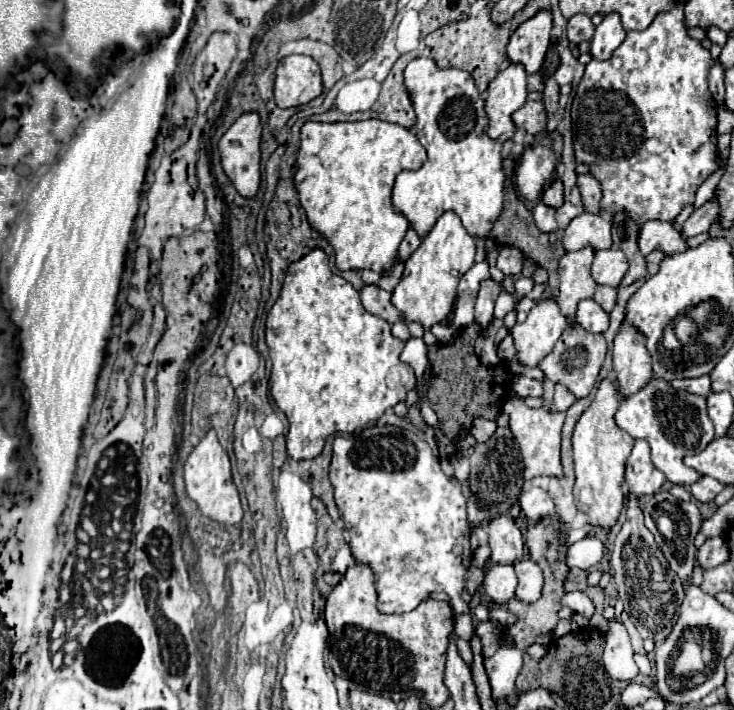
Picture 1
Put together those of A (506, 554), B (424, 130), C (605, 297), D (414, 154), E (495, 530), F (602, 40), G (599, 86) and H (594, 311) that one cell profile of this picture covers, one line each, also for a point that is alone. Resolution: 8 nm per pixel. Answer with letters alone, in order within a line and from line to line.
A E
B
C
D
F
G
H

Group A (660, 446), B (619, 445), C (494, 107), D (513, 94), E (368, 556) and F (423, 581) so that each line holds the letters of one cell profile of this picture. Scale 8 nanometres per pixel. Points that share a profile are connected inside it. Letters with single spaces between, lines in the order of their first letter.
A
B
C D
E F

